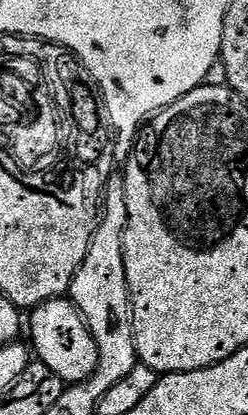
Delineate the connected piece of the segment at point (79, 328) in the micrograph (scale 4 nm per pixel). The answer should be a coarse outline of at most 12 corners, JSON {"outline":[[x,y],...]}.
{"outline":[[67,297],[31,311],[35,357],[66,384],[98,368],[98,344]]}

